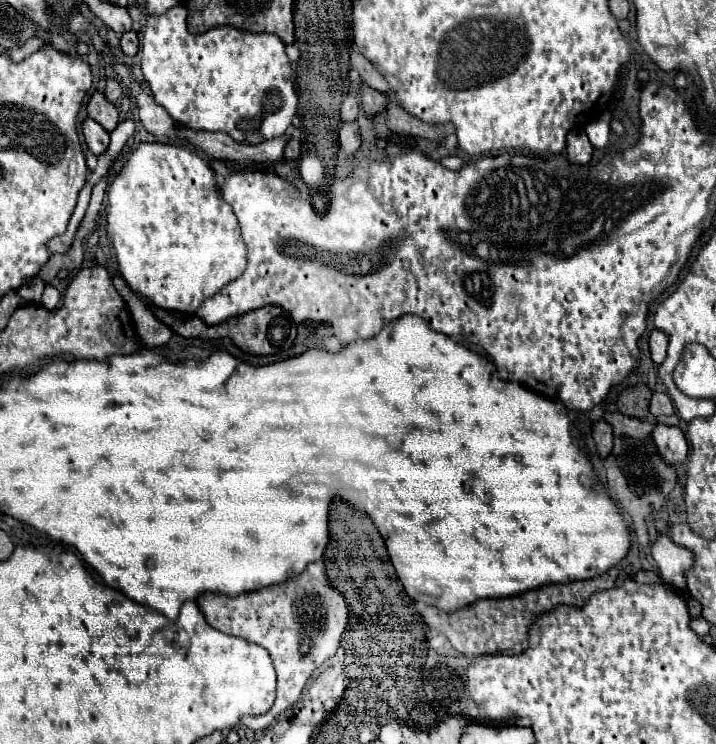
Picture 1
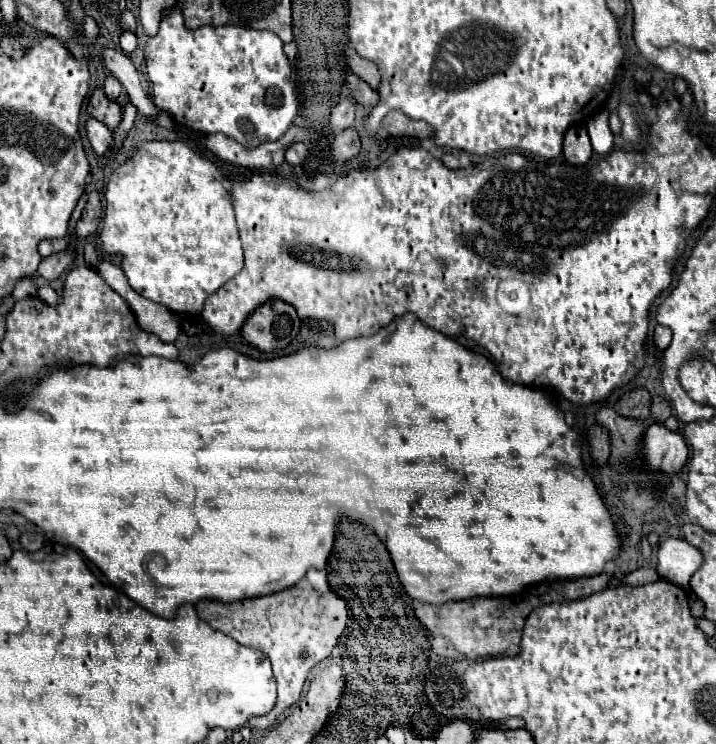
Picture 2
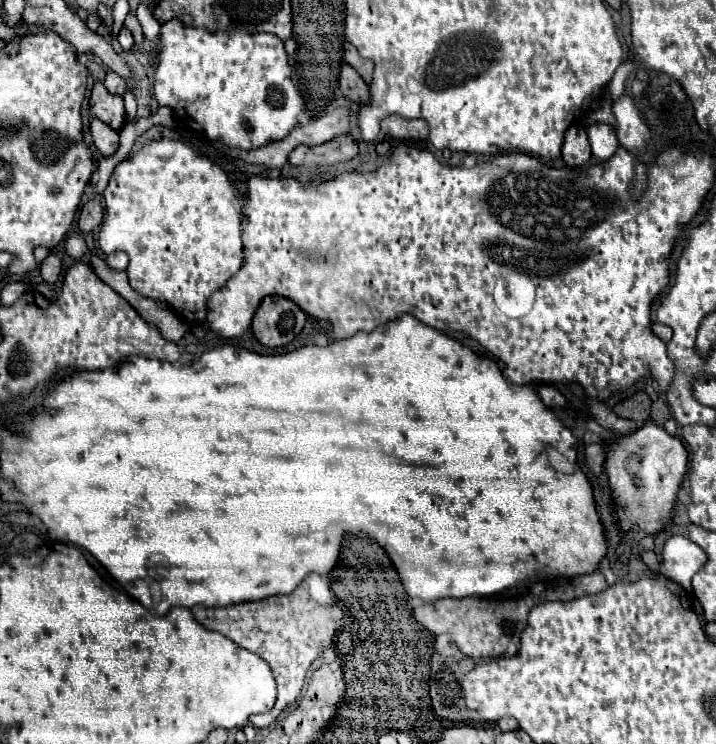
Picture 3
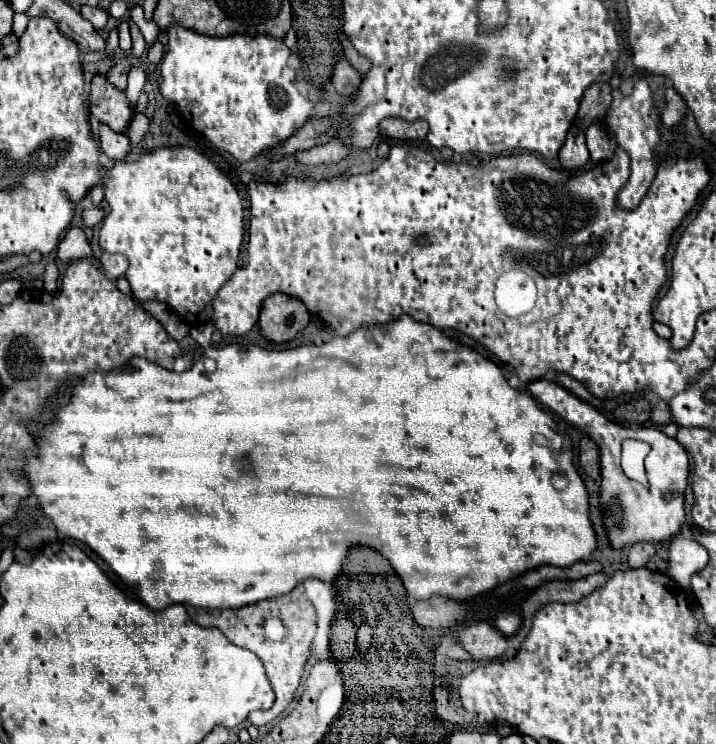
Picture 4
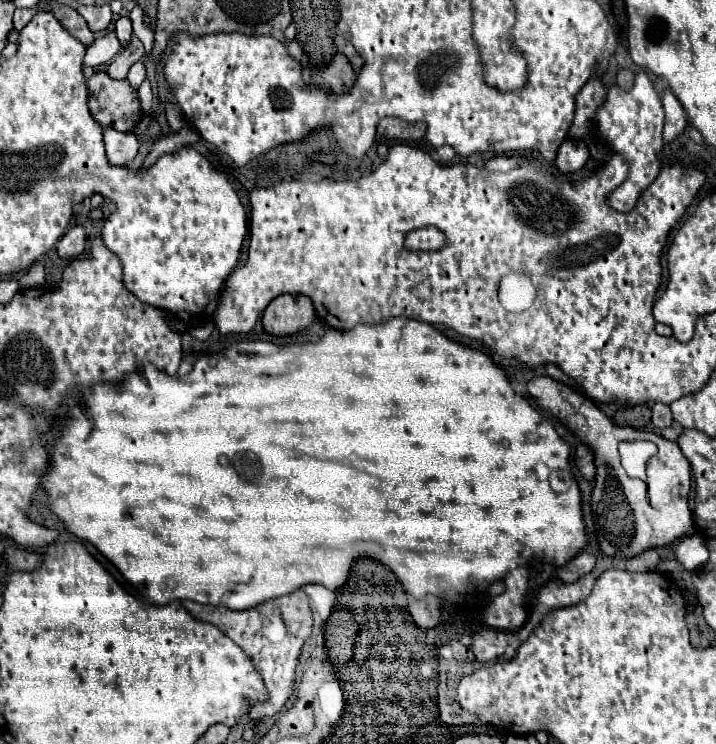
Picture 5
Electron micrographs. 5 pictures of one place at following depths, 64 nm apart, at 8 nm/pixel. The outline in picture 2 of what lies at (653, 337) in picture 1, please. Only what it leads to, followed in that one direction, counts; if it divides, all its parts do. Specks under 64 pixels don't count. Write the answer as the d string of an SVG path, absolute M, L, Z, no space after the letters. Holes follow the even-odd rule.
M656 326L656 330L654 330L654 346L660 352L664 352L668 348L670 340L672 340L672 330L666 328L666 326Z

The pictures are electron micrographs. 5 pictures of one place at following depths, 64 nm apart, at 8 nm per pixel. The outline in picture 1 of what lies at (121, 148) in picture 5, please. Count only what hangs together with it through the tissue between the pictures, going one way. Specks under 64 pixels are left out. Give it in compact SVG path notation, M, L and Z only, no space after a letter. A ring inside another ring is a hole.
M86 118L82 124L82 134L84 134L84 142L88 146L88 150L96 156L104 154L108 148L108 134L104 132L104 128L100 128L100 124L96 124L92 118Z

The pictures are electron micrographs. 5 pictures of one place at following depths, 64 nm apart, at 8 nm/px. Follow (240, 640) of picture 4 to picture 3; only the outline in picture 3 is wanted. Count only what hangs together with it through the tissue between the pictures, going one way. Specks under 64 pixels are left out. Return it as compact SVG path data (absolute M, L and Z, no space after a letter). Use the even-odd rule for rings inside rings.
M302 582L290 594L270 596L270 598L264 598L258 602L244 602L244 604L234 604L234 606L226 606L226 608L194 606L192 614L208 630L222 632L224 636L234 640L238 646L258 654L260 658L264 658L270 664L276 686L278 686L278 698L270 712L250 718L250 724L254 728L270 726L278 718L278 714L300 696L300 690L302 690L302 684L304 684L310 664L324 652L324 648L332 646L336 630L342 628L342 624L344 624L342 606L316 604L308 594L306 582ZM322 622L324 622L324 644L322 644L322 634L320 634Z

